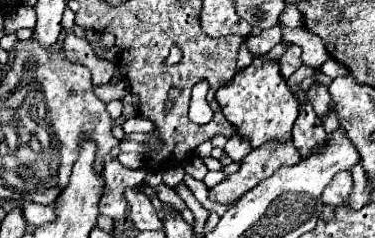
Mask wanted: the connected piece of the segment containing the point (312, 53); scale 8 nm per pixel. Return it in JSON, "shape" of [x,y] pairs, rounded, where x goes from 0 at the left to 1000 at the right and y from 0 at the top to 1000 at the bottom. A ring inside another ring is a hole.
{"shape":[[[760,113],[755,122],[755,181],[797,189],[808,214],[813,273],[824,273],[835,290],[851,290],[877,248],[877,223],[872,223],[861,172],[845,147],[835,147],[829,130],[819,130],[813,113],[792,113],[792,122]]]}

